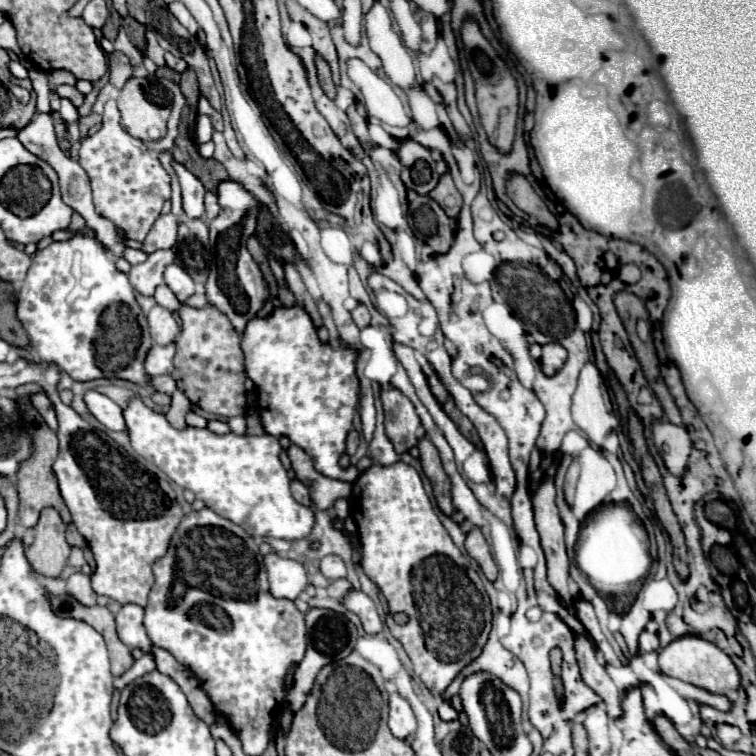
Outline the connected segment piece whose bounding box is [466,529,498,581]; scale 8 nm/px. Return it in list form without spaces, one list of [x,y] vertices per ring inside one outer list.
[[[474,529],[472,533],[468,533],[466,537],[466,551],[472,559],[478,561],[482,573],[488,577],[488,581],[496,581],[496,575],[498,575],[498,569],[496,569],[496,563],[490,555],[490,547],[484,539],[484,535],[480,533],[480,529]]]

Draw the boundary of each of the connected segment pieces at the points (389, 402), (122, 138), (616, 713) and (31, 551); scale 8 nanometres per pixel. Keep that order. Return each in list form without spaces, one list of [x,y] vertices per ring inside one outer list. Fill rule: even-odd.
[[[394,387],[382,391],[384,407],[384,427],[388,439],[392,441],[396,453],[406,453],[416,441],[416,429],[420,427],[420,417],[414,411],[414,405]]]
[[[114,99],[104,105],[102,129],[82,141],[78,163],[90,177],[96,213],[112,221],[120,237],[144,241],[164,201],[170,199],[170,177],[160,165],[158,155],[150,151],[144,141],[120,127],[120,111]]]
[[[574,631],[574,649],[576,649],[576,659],[580,665],[580,673],[582,673],[584,683],[588,687],[592,687],[602,697],[602,701],[608,707],[610,717],[620,717],[622,715],[620,691],[616,689],[616,685],[608,677],[604,665],[598,661],[596,649],[594,649],[594,645],[586,633]]]
[[[46,507],[40,515],[40,521],[32,529],[24,531],[24,555],[38,573],[58,577],[66,567],[70,545],[66,543],[64,531],[66,525],[52,507]]]

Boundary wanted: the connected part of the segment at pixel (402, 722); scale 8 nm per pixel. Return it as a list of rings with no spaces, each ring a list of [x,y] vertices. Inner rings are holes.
[[[398,693],[390,695],[390,717],[388,717],[390,731],[396,739],[406,739],[412,733],[416,733],[416,717],[404,697]]]

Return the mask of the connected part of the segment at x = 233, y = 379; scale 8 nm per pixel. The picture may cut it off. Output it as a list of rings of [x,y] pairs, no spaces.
[[[182,305],[178,311],[182,319],[182,333],[176,339],[176,357],[174,357],[174,373],[178,387],[184,395],[204,409],[206,413],[214,413],[220,417],[236,417],[248,411],[244,381],[244,353],[240,347],[242,337],[236,335],[230,321],[218,313],[216,307],[192,309]]]

